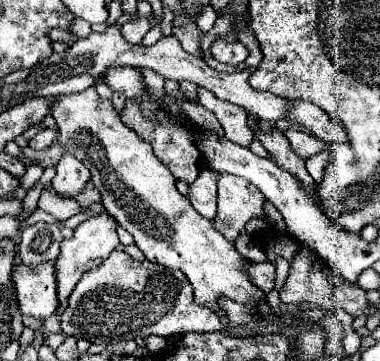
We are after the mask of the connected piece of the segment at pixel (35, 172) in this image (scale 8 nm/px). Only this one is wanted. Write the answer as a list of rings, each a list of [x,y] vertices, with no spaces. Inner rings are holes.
[[[30,165],[30,167],[26,169],[26,173],[24,173],[24,177],[20,177],[22,189],[30,189],[30,187],[42,177],[42,173],[44,173],[44,169],[42,169],[40,165]]]

